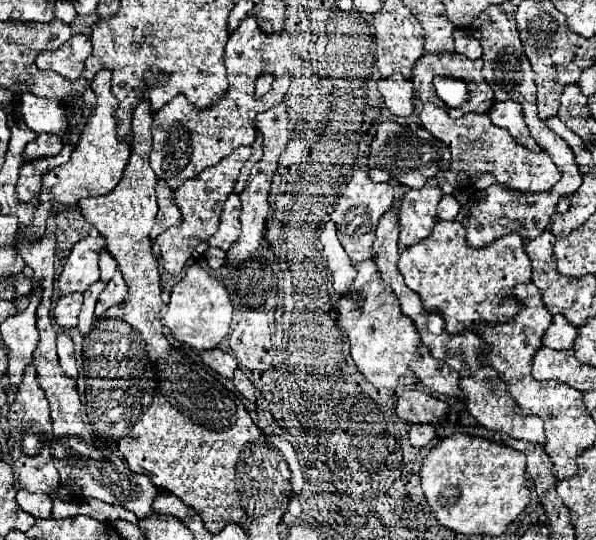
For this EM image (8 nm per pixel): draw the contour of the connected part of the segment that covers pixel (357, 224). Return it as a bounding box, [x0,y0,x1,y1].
[332,169,394,265]

